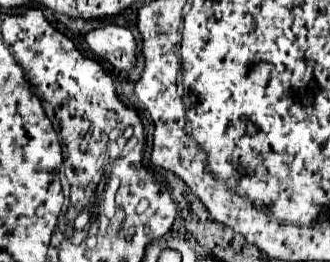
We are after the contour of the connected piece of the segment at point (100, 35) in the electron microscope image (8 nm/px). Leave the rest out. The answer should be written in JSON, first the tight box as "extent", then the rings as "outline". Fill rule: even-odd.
{"extent":[86,24,138,72],"outline":[[[104,24],[104,26],[88,32],[86,42],[98,58],[108,60],[118,70],[130,72],[136,66],[136,60],[138,60],[136,40],[134,40],[132,32],[122,26]]]}

